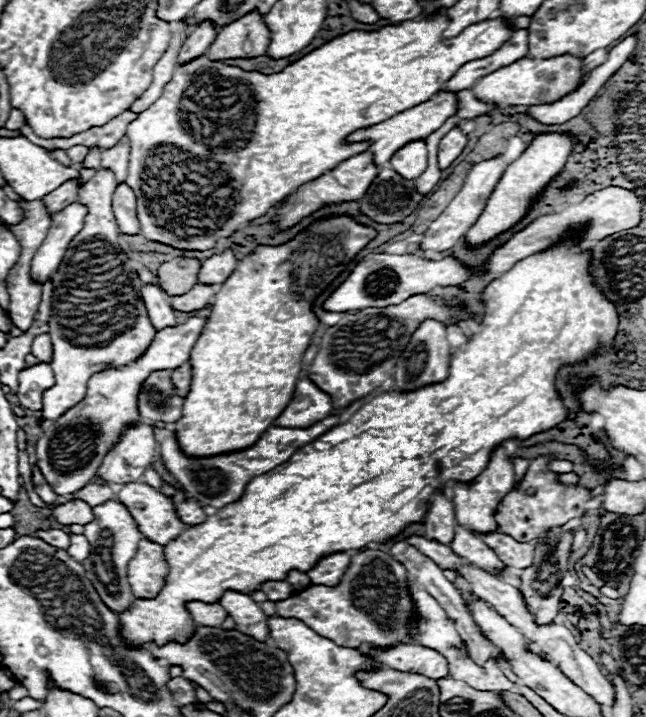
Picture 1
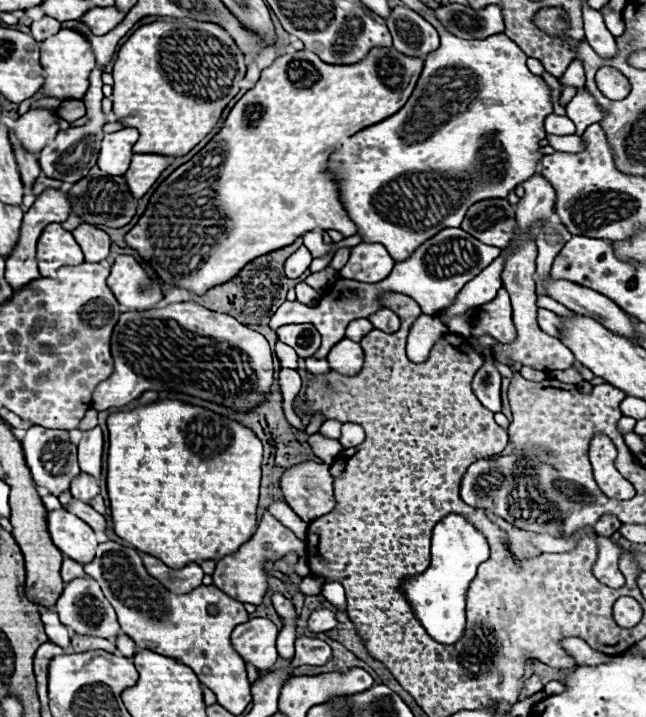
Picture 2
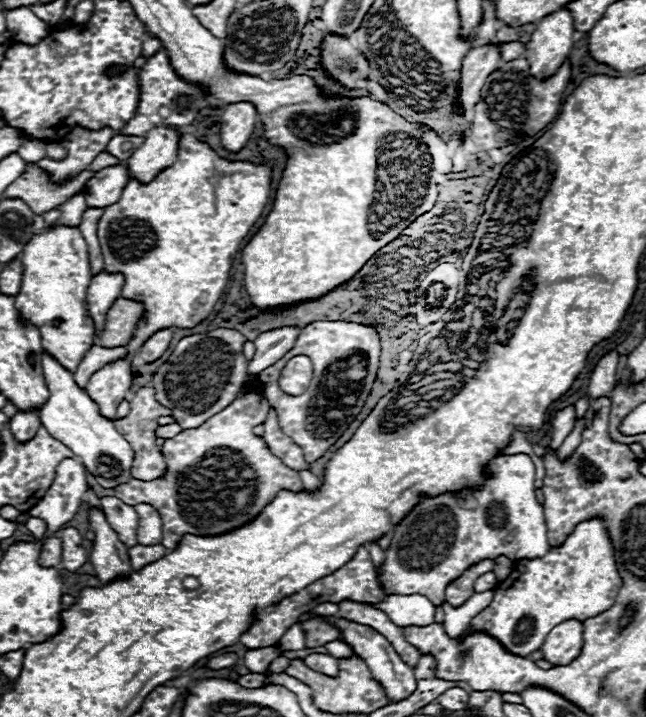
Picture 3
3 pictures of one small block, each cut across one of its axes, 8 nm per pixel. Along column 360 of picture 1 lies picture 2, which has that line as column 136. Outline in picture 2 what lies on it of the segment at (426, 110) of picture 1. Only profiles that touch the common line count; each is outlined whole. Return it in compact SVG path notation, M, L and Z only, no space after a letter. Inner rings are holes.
M122 128L118 132L108 134L102 140L98 168L108 174L124 174L130 168L132 160L132 146L138 140L138 130L134 128Z

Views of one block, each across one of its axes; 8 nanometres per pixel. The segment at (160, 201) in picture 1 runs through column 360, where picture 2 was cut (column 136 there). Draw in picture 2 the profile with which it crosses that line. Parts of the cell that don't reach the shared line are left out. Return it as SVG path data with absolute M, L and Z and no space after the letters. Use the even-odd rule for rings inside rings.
M194 20L152 22L140 26L118 50L118 60L114 62L112 72L114 114L124 122L124 126L138 128L140 140L134 144L134 152L154 152L178 158L190 152L216 126L226 104L238 94L244 72L244 54L218 24Z

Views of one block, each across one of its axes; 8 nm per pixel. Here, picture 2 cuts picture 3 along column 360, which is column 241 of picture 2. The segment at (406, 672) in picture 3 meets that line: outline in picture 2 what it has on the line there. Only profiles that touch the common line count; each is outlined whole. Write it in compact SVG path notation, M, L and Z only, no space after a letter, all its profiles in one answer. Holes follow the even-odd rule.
M252 618L246 624L240 624L232 632L232 646L246 664L252 664L252 666L256 666L256 670L262 672L262 670L270 670L278 658L276 636L278 636L278 628L268 618Z

